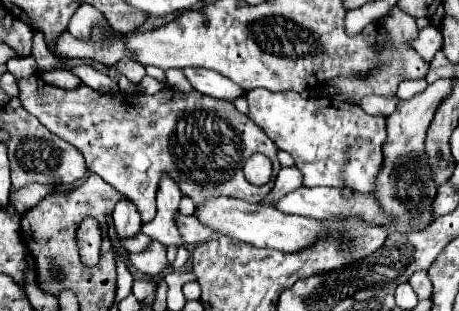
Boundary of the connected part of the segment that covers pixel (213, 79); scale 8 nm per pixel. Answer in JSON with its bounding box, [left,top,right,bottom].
[183,68,243,100]

